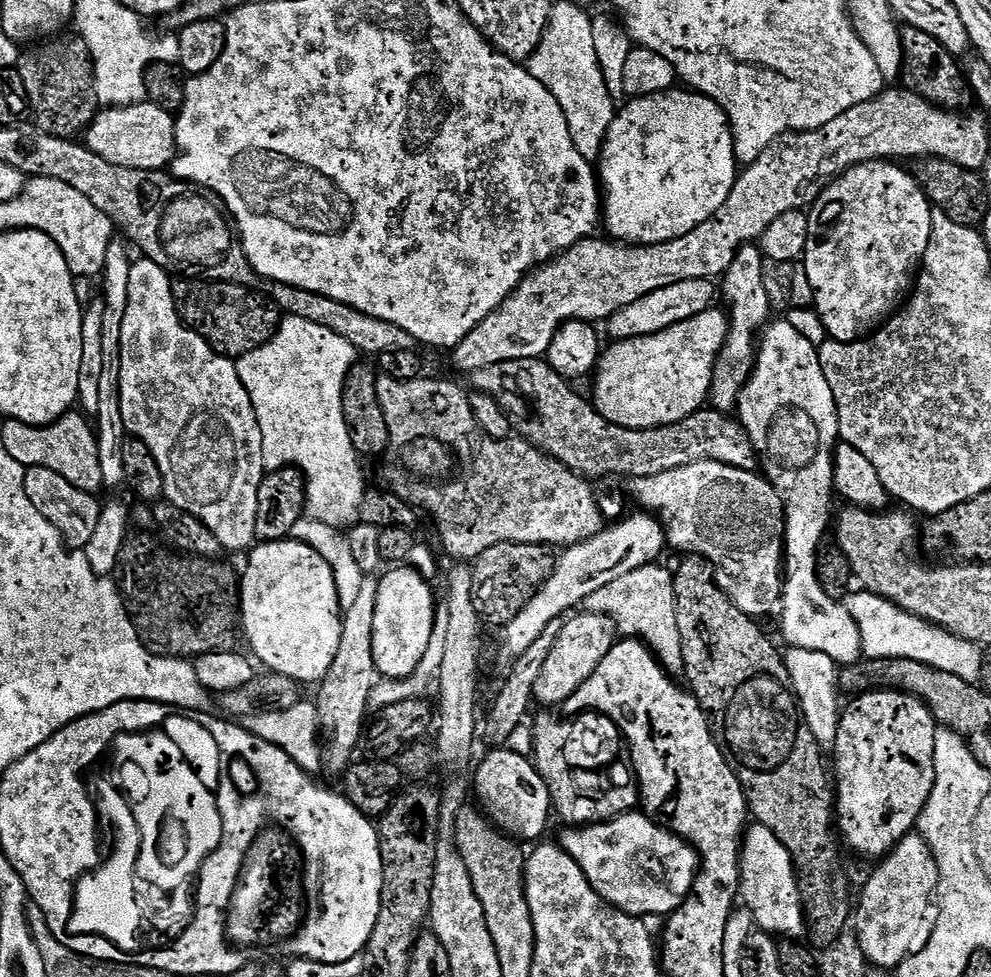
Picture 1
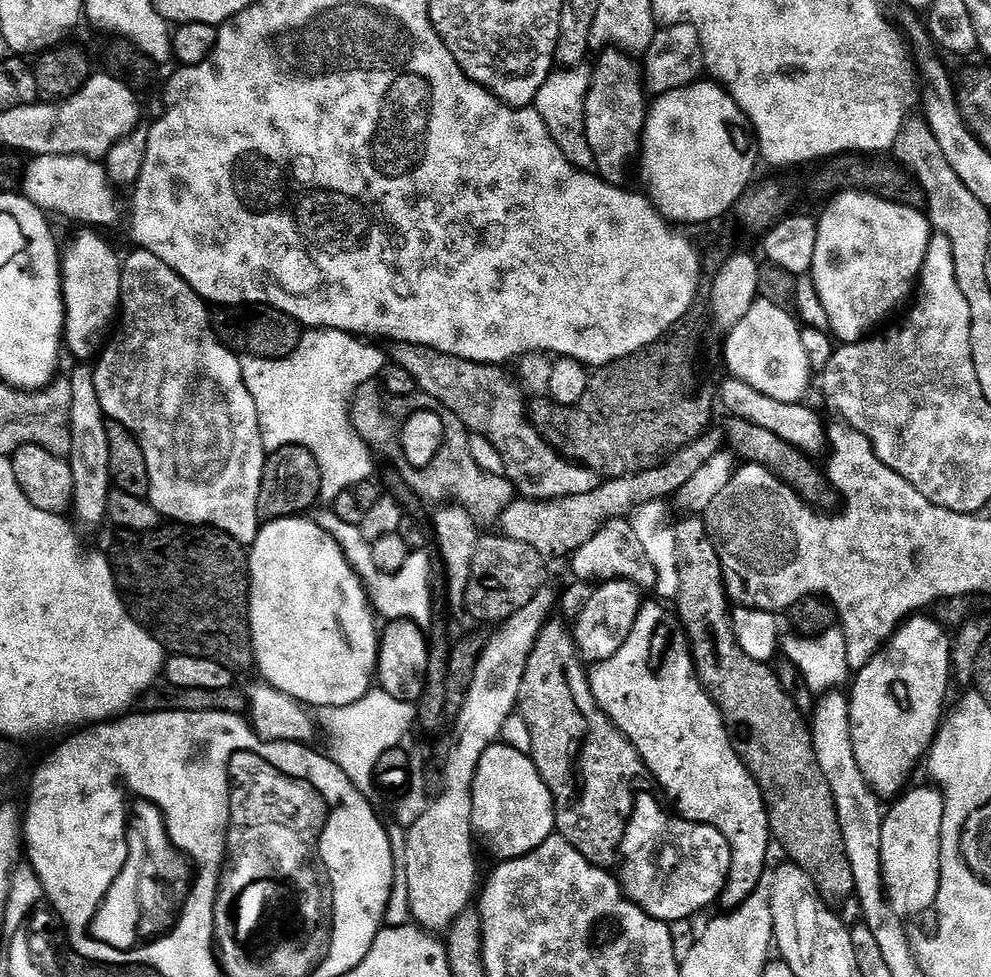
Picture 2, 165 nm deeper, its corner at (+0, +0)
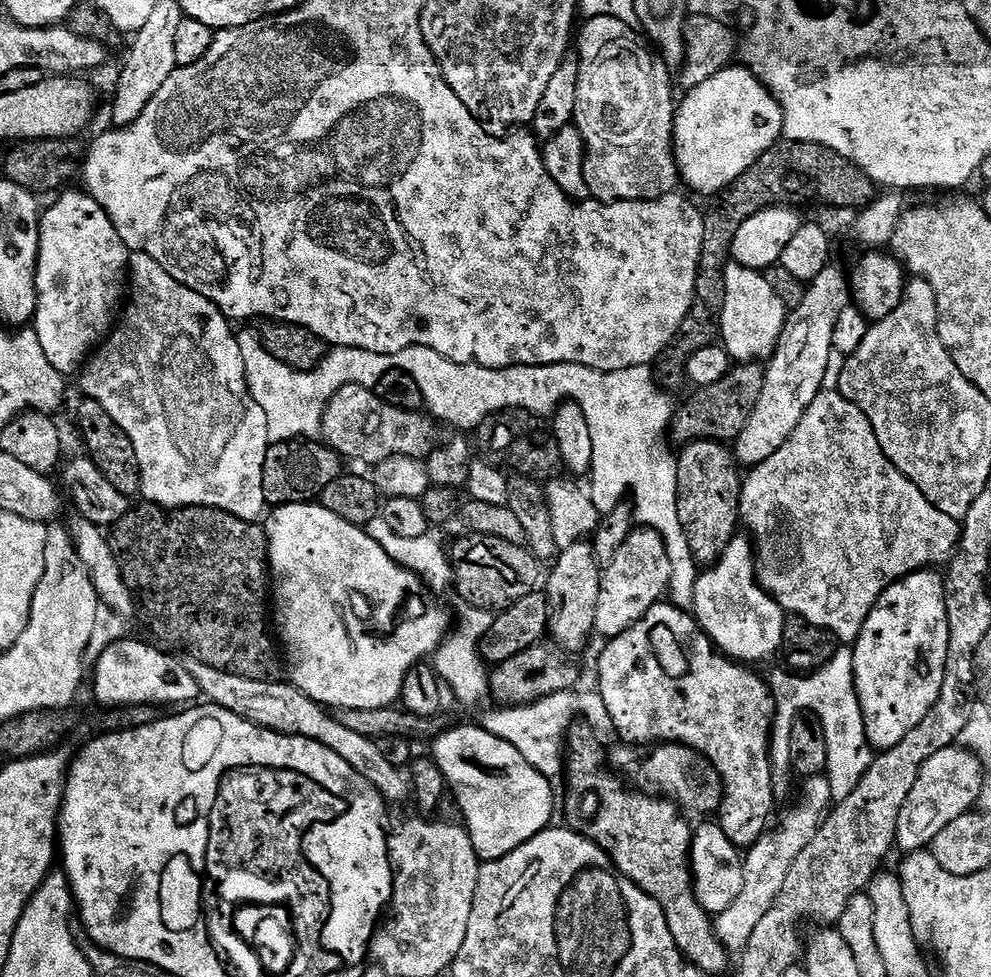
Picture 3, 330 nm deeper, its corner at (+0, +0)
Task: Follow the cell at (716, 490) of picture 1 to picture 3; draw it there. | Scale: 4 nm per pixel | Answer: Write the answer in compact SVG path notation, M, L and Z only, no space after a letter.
M838 390L820 392L818 398L814 398L814 402L810 402L806 414L802 414L802 422L798 422L798 426L794 430L794 434L790 434L786 446L782 446L782 450L778 450L778 454L770 454L770 458L766 458L766 462L755 465L749 472L752 473L749 476L747 473L740 485L740 518L743 527L748 527L746 532L754 545L755 573L758 583L765 592L776 597L785 613L801 616L802 619L814 626L822 626L827 632L832 632L841 645L855 645L870 610L874 610L880 595L895 580L902 579L909 572L919 572L929 566L947 565L960 543L961 521L950 518L950 514L942 514L942 510L938 510L938 506L931 504L922 494L922 490L918 490L918 486L914 486L914 482L910 482L910 478L906 478L906 474L902 474L895 468L890 462L890 458L886 458L882 446L878 446L878 438L866 418L866 414L862 414L860 407L847 400Z

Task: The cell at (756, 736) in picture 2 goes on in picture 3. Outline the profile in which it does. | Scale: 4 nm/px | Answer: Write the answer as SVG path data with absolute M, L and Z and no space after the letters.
M693 440L691 444L683 445L679 451L680 456L675 457L678 470L678 522L682 522L686 542L690 542L692 557L696 560L697 565L711 566L727 550L733 536L737 535L738 525L741 523L740 485L742 472L737 467L733 449L727 443L718 440Z

